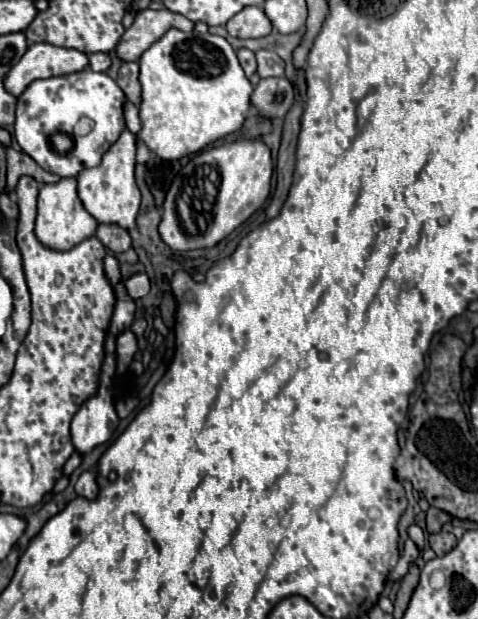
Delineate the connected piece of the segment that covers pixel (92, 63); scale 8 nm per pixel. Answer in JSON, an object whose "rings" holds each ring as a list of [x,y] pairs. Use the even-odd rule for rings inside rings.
{"rings":[[[89,53],[89,67],[93,71],[107,71],[111,65],[111,57],[107,53]]]}

